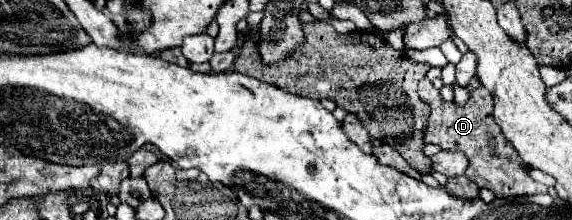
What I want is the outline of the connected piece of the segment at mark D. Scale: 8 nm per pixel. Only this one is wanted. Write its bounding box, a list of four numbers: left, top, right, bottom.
[419,78,545,196]

